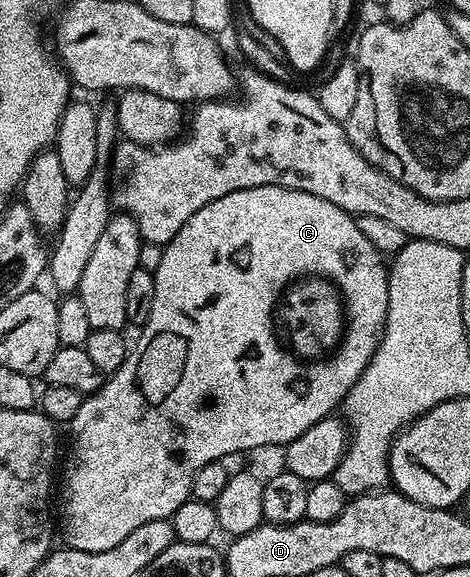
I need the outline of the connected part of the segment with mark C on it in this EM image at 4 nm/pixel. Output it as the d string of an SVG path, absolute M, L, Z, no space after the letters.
M260 186L259 188L247 188L239 192L231 192L227 196L219 196L219 200L211 200L211 204L199 208L199 212L195 212L195 216L191 216L191 220L187 220L187 224L183 224L183 228L179 228L179 232L175 232L175 236L163 248L158 270L153 272L154 299L151 300L150 315L147 316L145 325L140 327L138 334L141 335L138 336L137 343L134 341L130 345L129 355L123 360L121 367L113 374L108 375L94 394L82 397L79 412L75 412L73 417L71 423L73 439L69 442L69 455L66 458L64 455L63 458L65 475L62 478L60 475L59 478L59 502L61 498L59 530L60 533L61 530L65 533L64 545L68 549L78 550L79 552L107 552L107 548L115 548L115 544L119 544L122 540L127 540L127 536L131 536L131 532L135 532L135 528L140 528L143 524L151 524L151 520L172 519L174 512L184 502L189 501L193 489L193 481L195 480L195 472L199 472L199 468L203 468L203 464L229 460L232 454L241 454L244 450L257 450L260 446L284 448L288 446L291 440L303 436L303 432L307 432L307 428L311 428L325 418L330 417L336 411L333 409L336 406L338 409L344 403L347 392L355 384L355 380L359 380L359 376L367 368L367 364L377 350L381 334L385 331L385 317L387 316L389 272L386 263L381 263L381 259L383 259L382 252L377 250L371 240L360 231L360 228L357 227L357 221L358 219L354 215L349 214L343 208L335 208L335 204L331 204L327 200L319 200L319 196L311 196L307 192L299 192L298 190L288 190L282 186Z

